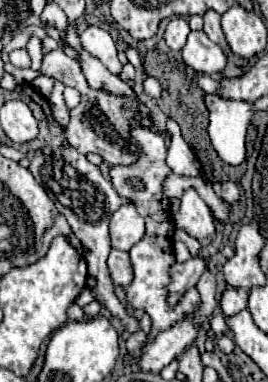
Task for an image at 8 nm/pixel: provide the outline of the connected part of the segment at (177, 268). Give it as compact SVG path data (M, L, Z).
M192 258L192 260L186 260L186 262L174 262L170 266L170 284L166 286L168 290L168 298L166 298L166 304L172 308L180 302L180 298L184 296L186 290L194 288L200 274L206 270L206 264L208 260L204 258Z

